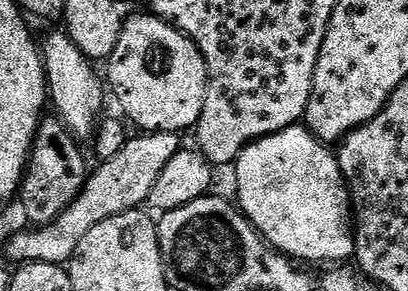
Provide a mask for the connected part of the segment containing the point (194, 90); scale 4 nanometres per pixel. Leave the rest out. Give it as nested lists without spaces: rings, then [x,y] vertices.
[[[128,16],[121,39],[106,62],[109,93],[119,100],[118,112],[143,133],[178,133],[194,130],[201,119],[207,94],[207,64],[195,42],[157,16]]]

